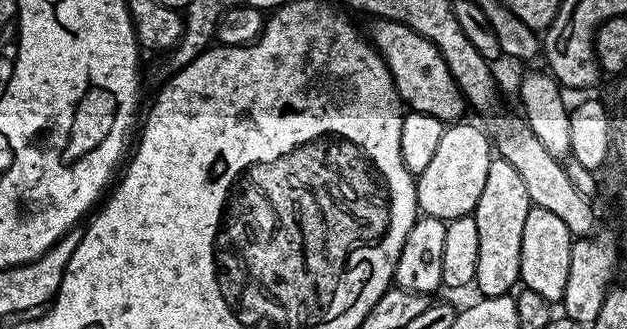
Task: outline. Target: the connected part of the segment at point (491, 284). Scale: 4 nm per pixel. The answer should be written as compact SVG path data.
M499 157L493 158L490 173L486 173L486 186L474 212L478 225L478 269L474 287L480 290L481 296L507 295L520 283L522 229L526 225L526 213L532 207L526 184L518 177L514 165Z

